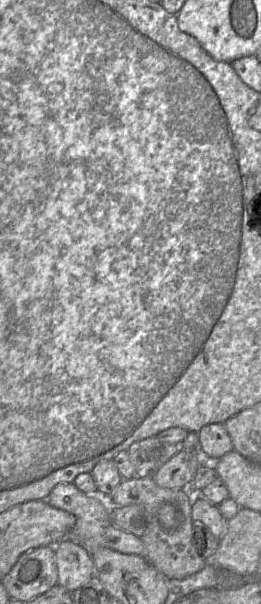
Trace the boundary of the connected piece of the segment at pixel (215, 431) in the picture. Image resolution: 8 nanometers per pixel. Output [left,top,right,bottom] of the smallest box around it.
[198,423,234,461]

